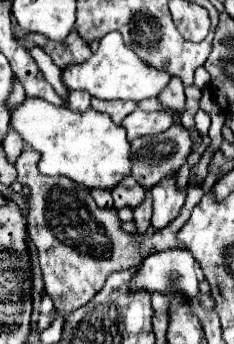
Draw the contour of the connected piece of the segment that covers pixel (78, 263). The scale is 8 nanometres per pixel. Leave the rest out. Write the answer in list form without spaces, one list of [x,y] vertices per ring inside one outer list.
[[[24,148],[20,158],[16,160],[16,170],[18,170],[18,182],[30,186],[32,194],[28,200],[30,206],[30,216],[28,216],[28,232],[32,242],[38,248],[40,256],[40,268],[44,274],[44,288],[52,296],[54,306],[60,308],[60,312],[70,314],[76,308],[84,306],[94,298],[94,294],[104,286],[106,278],[112,272],[118,270],[128,270],[138,266],[146,256],[152,254],[152,250],[166,250],[166,248],[176,248],[176,232],[180,230],[182,224],[178,220],[172,220],[162,232],[154,232],[154,236],[136,236],[128,234],[122,230],[122,220],[118,218],[118,210],[112,208],[100,208],[96,206],[94,198],[90,196],[88,188],[80,188],[80,184],[68,180],[66,176],[44,176],[38,172],[38,160],[40,154],[32,148]]]

